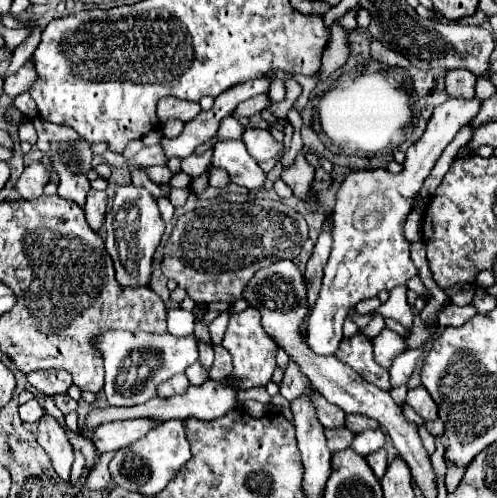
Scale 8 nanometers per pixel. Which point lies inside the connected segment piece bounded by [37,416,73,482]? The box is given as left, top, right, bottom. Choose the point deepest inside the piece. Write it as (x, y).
(52, 437)

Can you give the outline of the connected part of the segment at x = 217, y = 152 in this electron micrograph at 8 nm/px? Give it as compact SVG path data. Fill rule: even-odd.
M221 140L213 148L211 164L207 168L206 174L211 168L221 168L229 174L229 178L245 186L247 190L261 188L265 182L265 172L259 168L259 164L249 156L245 144L241 140Z

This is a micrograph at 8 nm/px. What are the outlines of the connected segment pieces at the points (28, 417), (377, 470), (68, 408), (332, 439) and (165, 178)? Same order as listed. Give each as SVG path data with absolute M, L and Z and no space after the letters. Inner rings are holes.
M33 398L27 404L19 406L19 416L21 416L23 422L37 422L43 416L43 410L41 410L39 402Z
M379 450L379 452L369 454L365 460L367 460L367 464L371 466L373 474L381 480L383 474L385 474L385 470L387 470L387 454L385 454L385 450Z
M59 394L59 396L53 396L53 402L55 402L55 406L63 412L63 414L69 414L69 412L75 412L75 408L77 408L77 402L75 400L71 400L67 394Z
M345 426L335 428L335 430L325 428L325 436L327 436L327 442L335 446L335 450L345 450L345 448L349 448L349 446L351 446L351 440L353 440L353 434L351 434Z
M151 166L147 168L147 173L149 178L151 178L155 183L169 182L174 176L171 170L167 166Z

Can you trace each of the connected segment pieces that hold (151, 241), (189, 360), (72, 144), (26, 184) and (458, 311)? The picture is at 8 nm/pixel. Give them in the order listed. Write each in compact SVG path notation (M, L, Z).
M119 184L115 188L111 212L105 218L105 248L113 258L117 282L121 286L147 286L151 280L151 260L165 232L157 200L149 190L135 184Z
M105 330L97 334L97 350L101 352L105 364L105 396L111 406L137 406L157 394L157 386L169 380L173 374L185 372L197 362L197 338L183 336L177 338L169 332L149 334L149 332L125 332L125 330Z
M35 118L33 126L37 130L37 142L35 146L51 160L53 170L59 174L59 182L57 182L57 194L65 200L77 202L79 206L85 204L85 198L91 190L89 186L89 178L87 172L91 170L91 162L93 162L93 152L91 152L91 144L87 140L81 140L81 136L77 136L77 132L73 132L73 128L69 126L57 126L51 124L43 118Z
M33 162L29 164L19 180L15 182L15 190L23 200L33 200L43 194L43 186L49 182L49 172L43 168L43 164Z
M449 304L449 308L445 308L439 314L439 326L463 326L475 314L477 314L477 310L475 310L473 304L469 304L469 306Z

